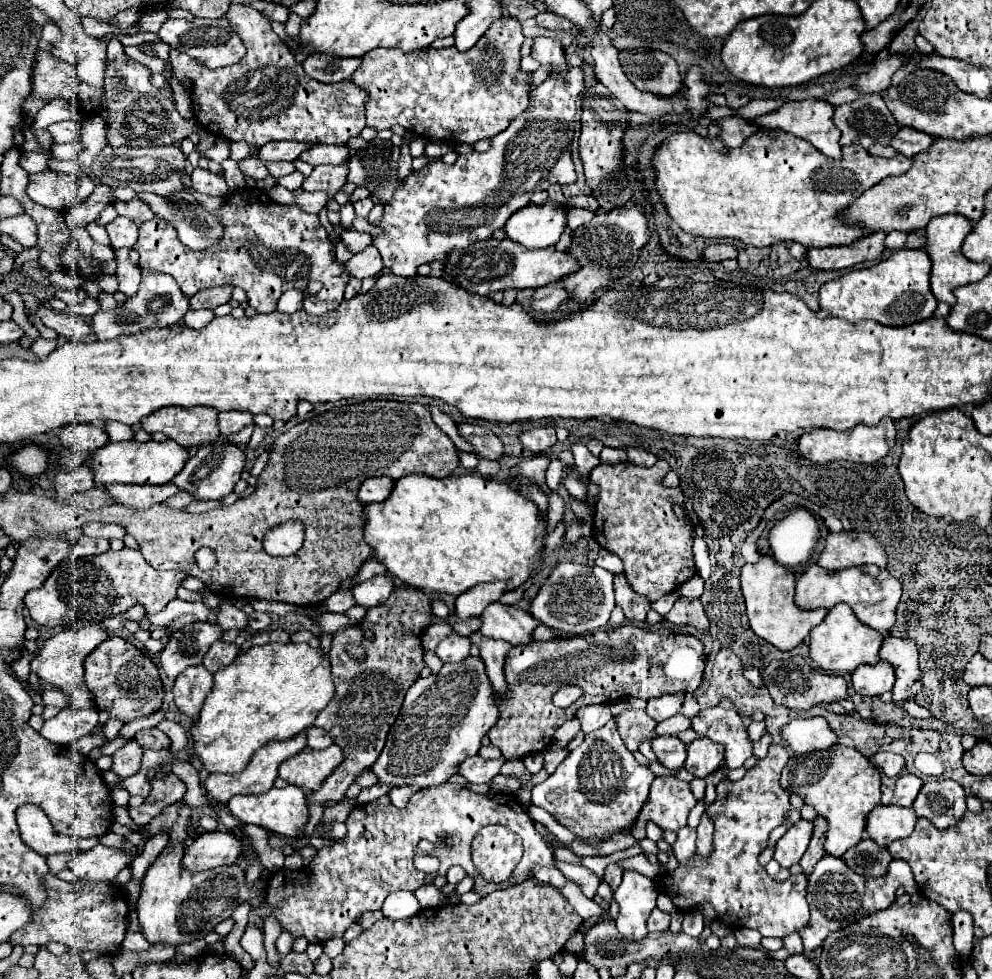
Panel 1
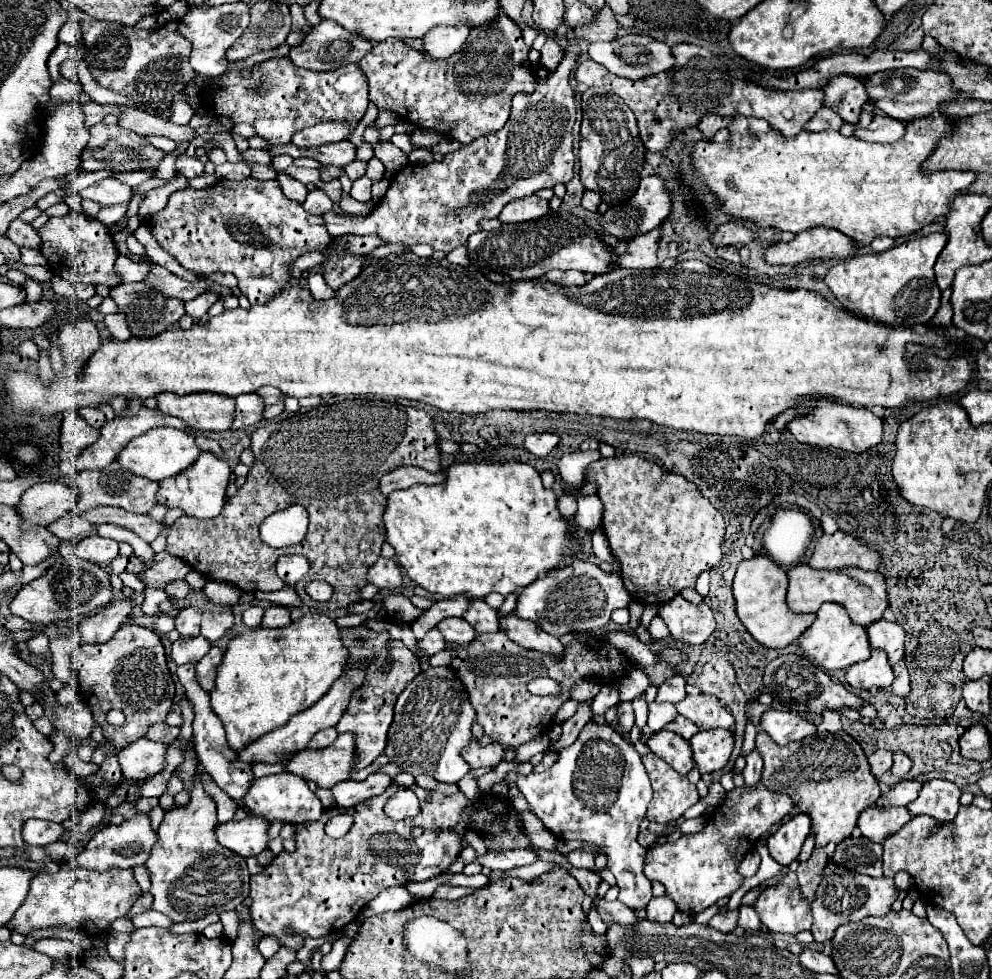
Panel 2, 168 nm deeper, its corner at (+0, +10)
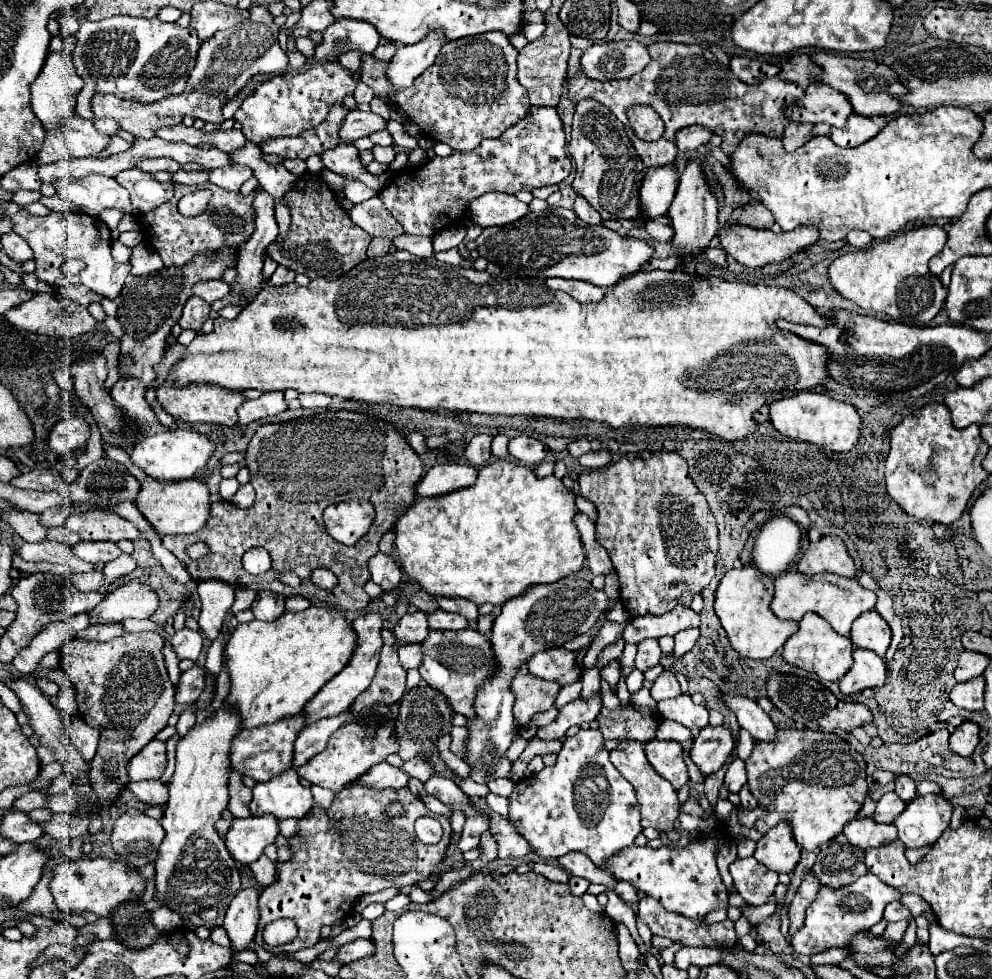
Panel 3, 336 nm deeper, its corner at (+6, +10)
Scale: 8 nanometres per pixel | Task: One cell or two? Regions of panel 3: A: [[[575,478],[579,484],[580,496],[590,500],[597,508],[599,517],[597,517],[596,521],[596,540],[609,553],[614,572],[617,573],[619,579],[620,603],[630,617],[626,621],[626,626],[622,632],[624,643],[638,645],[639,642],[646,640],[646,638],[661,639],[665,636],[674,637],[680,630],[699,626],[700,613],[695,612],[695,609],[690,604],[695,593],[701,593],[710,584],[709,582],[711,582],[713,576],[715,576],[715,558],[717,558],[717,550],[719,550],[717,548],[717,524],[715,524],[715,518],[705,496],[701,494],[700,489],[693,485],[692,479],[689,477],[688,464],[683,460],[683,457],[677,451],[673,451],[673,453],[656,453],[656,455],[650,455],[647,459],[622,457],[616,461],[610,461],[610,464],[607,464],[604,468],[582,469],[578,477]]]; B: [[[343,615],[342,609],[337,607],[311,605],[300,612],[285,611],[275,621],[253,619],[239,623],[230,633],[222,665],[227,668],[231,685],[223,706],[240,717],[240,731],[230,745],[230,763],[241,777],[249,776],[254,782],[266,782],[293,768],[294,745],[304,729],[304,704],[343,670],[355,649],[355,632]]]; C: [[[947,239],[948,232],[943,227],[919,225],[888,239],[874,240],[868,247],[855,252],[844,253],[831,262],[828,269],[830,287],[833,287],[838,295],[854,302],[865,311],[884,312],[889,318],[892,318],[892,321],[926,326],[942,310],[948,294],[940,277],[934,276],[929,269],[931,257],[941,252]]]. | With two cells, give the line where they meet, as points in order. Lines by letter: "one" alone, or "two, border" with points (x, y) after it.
A: two, border (689, 605), (679, 603), (669, 612), (662, 614), (645, 613), (630, 618)
B: two, border (301, 713), (297, 712), (294, 715), (283, 717), (258, 727), (240, 729)
C: one

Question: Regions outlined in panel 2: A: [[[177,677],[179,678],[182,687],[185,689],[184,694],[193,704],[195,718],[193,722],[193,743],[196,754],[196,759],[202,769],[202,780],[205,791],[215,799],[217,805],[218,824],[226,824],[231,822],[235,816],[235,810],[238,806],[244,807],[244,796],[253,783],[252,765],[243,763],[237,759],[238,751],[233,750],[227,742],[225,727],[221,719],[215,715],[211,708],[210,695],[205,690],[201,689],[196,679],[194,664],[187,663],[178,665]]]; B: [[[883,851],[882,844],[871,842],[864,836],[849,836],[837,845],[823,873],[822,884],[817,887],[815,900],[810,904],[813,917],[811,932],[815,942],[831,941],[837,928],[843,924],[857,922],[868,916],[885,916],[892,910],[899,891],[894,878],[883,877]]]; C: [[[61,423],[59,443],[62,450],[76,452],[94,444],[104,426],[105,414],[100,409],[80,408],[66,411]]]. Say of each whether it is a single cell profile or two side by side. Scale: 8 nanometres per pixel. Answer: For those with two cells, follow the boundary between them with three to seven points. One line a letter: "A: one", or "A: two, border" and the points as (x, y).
A: two, border (202, 771), (220, 788), (238, 805)
B: two, border (830, 863), (836, 863), (857, 873), (872, 877), (882, 877)
C: two, border (79, 411), (78, 413), (91, 426), (99, 430)

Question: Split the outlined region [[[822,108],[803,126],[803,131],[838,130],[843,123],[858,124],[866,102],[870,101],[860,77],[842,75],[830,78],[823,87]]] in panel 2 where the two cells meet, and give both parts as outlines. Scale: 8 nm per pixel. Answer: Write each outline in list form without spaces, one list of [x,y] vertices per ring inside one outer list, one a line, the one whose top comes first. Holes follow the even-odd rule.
[[[842,75],[830,78],[823,87],[823,105],[834,109],[846,124],[858,124],[866,102],[870,101],[860,77]]]
[[[822,106],[819,108],[818,112],[811,117],[811,120],[803,126],[803,131],[808,132],[824,132],[827,130],[838,130],[842,127],[843,119],[835,113],[834,109],[826,108]]]

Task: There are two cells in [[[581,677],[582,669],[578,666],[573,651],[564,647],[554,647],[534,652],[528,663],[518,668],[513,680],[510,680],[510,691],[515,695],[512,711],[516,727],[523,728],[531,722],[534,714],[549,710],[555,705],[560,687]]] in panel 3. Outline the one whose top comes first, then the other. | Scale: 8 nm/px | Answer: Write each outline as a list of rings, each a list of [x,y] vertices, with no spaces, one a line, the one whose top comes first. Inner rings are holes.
[[[564,647],[547,648],[534,652],[525,667],[535,676],[557,681],[560,687],[582,677],[582,669],[578,666],[574,652]]]
[[[518,668],[510,680],[510,691],[515,695],[513,716],[518,729],[531,722],[533,715],[549,710],[555,705],[560,684],[542,679],[526,669]]]

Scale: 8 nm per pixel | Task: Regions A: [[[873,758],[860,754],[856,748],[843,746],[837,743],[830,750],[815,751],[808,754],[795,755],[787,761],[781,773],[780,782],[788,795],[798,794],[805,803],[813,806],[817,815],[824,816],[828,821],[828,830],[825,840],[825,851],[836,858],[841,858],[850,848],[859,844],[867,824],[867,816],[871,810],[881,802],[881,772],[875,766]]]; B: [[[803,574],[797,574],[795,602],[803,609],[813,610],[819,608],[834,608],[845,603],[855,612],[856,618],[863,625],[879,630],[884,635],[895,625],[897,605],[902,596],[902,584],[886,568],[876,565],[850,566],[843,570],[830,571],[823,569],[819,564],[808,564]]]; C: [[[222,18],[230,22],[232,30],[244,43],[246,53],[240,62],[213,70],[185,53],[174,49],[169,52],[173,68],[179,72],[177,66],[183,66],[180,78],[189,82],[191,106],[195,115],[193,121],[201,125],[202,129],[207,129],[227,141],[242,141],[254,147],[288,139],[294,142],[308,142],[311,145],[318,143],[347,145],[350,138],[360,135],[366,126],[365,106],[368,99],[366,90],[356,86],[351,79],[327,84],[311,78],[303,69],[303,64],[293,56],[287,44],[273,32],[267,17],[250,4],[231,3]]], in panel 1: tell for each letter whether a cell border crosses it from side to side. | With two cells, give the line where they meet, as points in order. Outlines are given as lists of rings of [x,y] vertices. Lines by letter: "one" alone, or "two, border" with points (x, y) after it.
A: one
B: one
C: one

